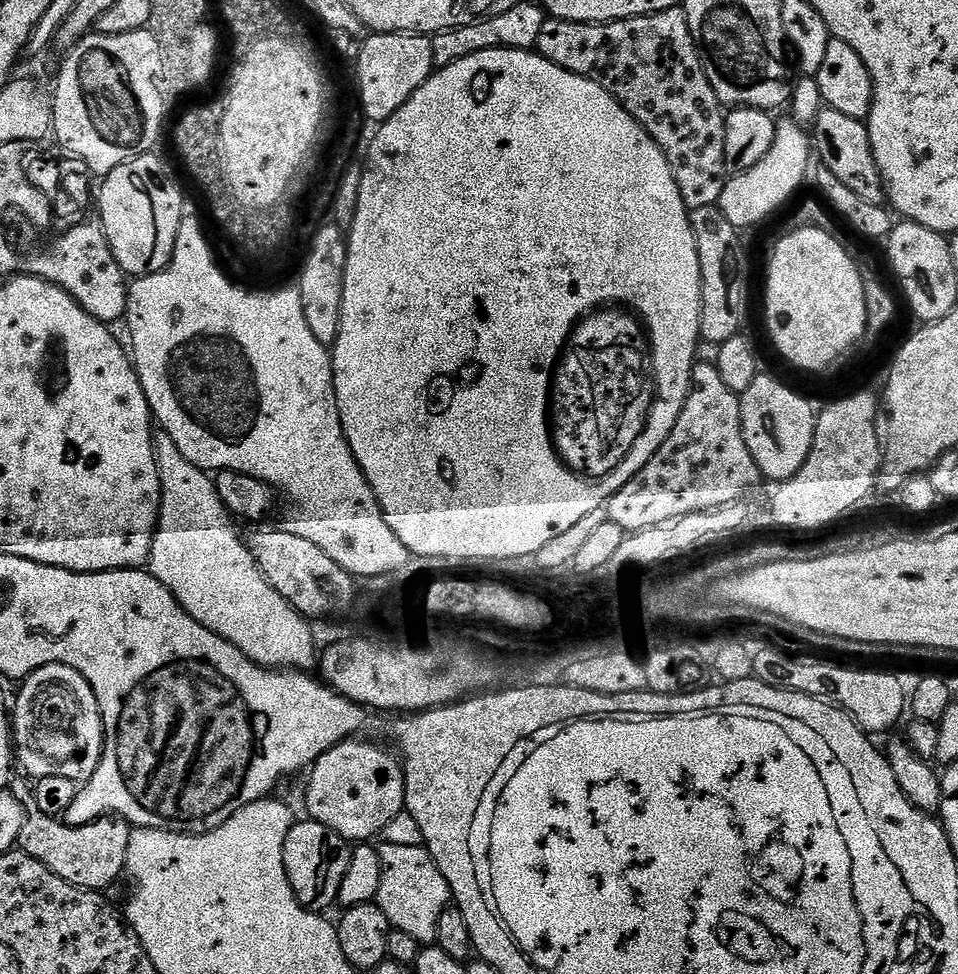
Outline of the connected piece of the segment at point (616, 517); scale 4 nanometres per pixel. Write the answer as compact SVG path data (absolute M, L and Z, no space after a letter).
M697 362L690 370L686 406L680 408L670 438L662 442L662 450L650 458L642 471L613 491L606 505L606 516L622 526L625 533L641 532L665 520L743 501L748 488L761 480L760 467L750 454L750 446L746 446L740 421L740 396L722 382L715 363Z

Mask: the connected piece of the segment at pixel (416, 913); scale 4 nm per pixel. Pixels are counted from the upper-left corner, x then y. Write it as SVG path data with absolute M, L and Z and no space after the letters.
M379 843L376 849L382 862L382 879L374 902L395 931L409 934L424 946L435 943L438 920L452 899L449 883L438 870L433 856L423 845Z

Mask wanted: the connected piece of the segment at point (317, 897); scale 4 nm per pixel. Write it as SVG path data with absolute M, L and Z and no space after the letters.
M304 818L301 824L293 823L286 834L284 865L288 886L294 890L296 902L306 910L325 910L340 898L342 878L352 861L349 841L338 834L329 832L317 820Z

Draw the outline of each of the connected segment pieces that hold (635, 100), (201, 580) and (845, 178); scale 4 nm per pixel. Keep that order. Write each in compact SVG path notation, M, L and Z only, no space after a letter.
M683 7L662 10L661 12L654 13L653 16L615 20L609 24L579 24L578 22L566 22L565 20L548 18L544 21L542 31L538 33L535 51L539 52L542 58L554 62L554 66L562 66L562 70L570 70L574 74L585 76L594 82L598 82L598 86L605 88L652 135L654 142L662 150L662 154L666 154L666 162L674 174L674 182L678 182L678 194L682 194L682 202L688 209L701 208L711 204L719 205L722 198L722 190L730 178L730 169L726 162L726 130L724 129L726 108L725 105L720 103L718 94L714 94L714 86L710 86L710 78L706 78L704 67L700 61L700 52L697 50L694 38L690 34L690 26L688 25L688 19Z
M160 430L152 437L152 445L156 451L156 465L160 471L160 521L156 524L154 542L150 550L146 568L152 573L170 594L184 607L186 614L194 618L206 630L226 638L246 658L250 658L261 668L273 670L308 670L318 660L318 648L312 641L312 628L307 619L301 616L295 608L291 608L270 586L270 582L260 572L252 551L247 543L236 533L237 525L229 519L230 513L224 508L224 503L216 493L215 479L205 469L189 463L182 458L182 450L174 446L174 442L164 431Z
M825 106L820 109L814 131L816 131L816 136L814 132L814 152L822 167L830 170L830 174L834 174L838 182L854 190L858 198L866 202L884 204L886 200L884 183L878 166L874 162L867 123L850 118L847 114L838 114L838 110Z

